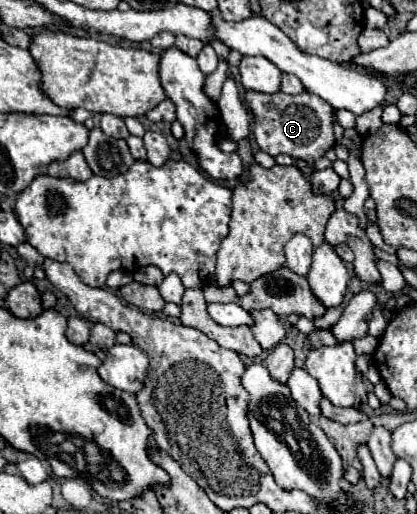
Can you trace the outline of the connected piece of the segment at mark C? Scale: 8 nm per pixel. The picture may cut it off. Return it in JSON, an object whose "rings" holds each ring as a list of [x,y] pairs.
{"rings":[[[247,91],[245,101],[255,117],[255,141],[261,151],[269,155],[291,155],[307,161],[313,165],[319,157],[325,155],[327,149],[331,149],[337,141],[333,135],[333,107],[329,107],[321,97],[315,97],[313,93],[297,93],[297,95],[287,95],[287,93],[259,93],[259,91]]]}

